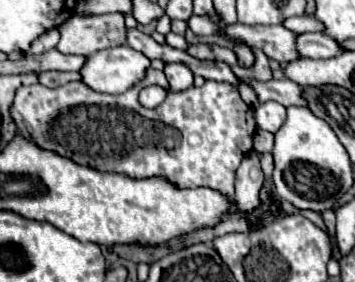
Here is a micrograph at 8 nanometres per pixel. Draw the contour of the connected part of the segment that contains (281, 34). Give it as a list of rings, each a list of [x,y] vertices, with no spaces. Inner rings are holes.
[[[237,22],[227,28],[227,38],[261,48],[269,58],[279,62],[293,62],[299,58],[297,36],[297,32],[285,26],[245,26]]]

